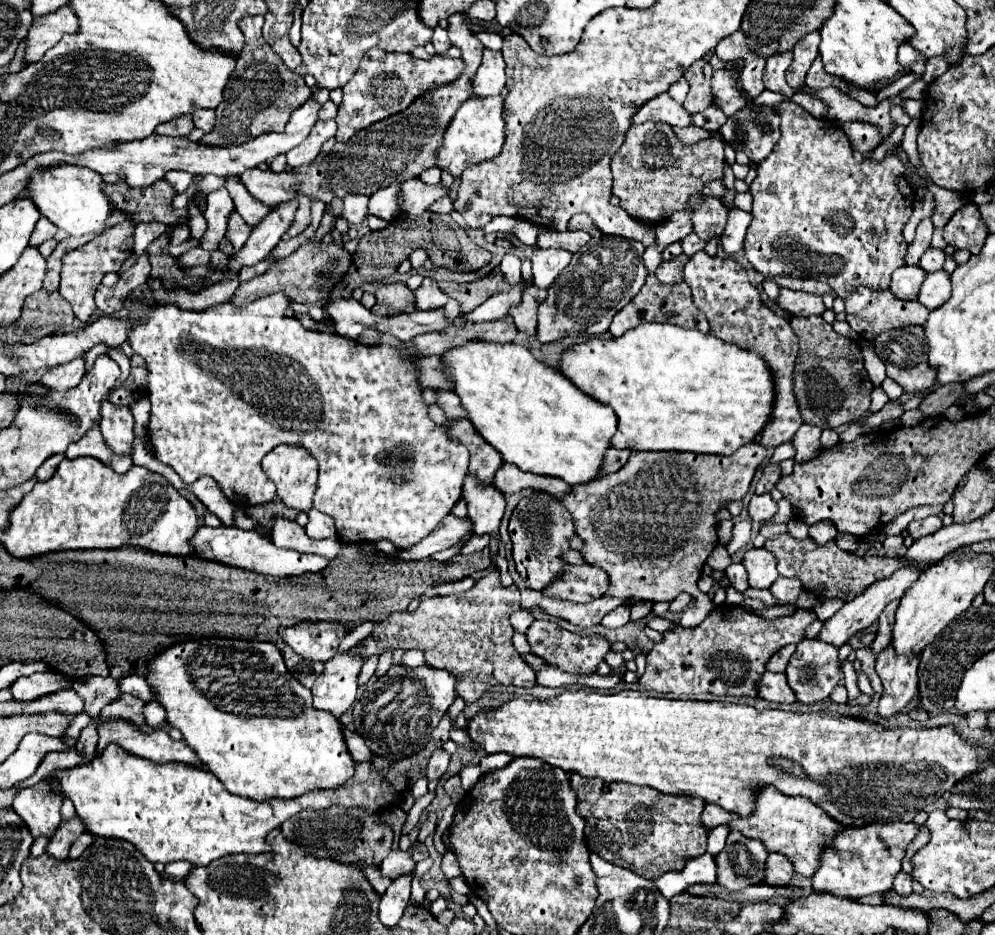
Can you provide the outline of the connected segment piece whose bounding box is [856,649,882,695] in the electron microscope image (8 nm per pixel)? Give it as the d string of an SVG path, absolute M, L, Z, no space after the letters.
M858 649L858 651L856 651L856 657L858 657L860 663L862 663L862 671L864 671L866 677L870 679L872 689L880 695L880 693L882 693L882 685L880 685L880 679L878 679L878 675L876 675L876 671L874 671L874 661L876 661L876 657L874 657L868 649Z

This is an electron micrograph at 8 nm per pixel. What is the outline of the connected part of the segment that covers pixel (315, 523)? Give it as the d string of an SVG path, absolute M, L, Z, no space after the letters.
M312 509L308 513L308 525L306 525L306 535L310 539L326 539L326 537L336 537L336 527L334 527L334 519Z

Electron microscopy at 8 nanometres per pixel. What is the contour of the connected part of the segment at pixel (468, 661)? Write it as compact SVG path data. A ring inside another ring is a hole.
M492 569L468 591L422 601L412 613L392 613L358 647L368 657L386 649L420 649L426 653L428 665L446 669L458 677L458 695L470 703L496 685L536 685L536 673L512 645L514 629L508 615L516 609L520 609L520 589L516 585L504 587L500 583L500 571Z

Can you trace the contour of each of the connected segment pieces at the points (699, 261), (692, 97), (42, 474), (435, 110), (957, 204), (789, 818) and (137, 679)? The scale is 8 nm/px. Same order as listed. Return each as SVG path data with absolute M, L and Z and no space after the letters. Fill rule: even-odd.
M701 250L688 259L683 268L683 276L692 289L694 305L706 315L710 323L710 335L738 345L740 349L754 351L766 361L772 371L776 391L774 407L770 423L762 429L758 443L764 447L778 447L792 441L802 425L802 419L794 395L794 361L798 355L798 339L788 319L776 315L768 305L764 305L764 301L760 299L760 291L748 281L744 267L734 259L711 257ZM696 271L700 271L700 277Z
M700 59L696 63L692 63L686 73L684 79L690 83L690 91L688 97L684 101L684 107L688 113L698 113L704 111L710 103L712 103L712 67L708 61Z
M60 453L60 455L52 455L48 461L44 461L42 463L42 467L40 467L40 471L36 471L36 479L38 481L46 481L46 479L50 479L50 475L56 471L56 467L58 467L58 463L64 459L64 453Z
M456 13L448 19L448 37L452 45L462 51L462 61L466 63L466 69L456 81L436 85L434 89L424 91L418 99L412 101L412 107L374 123L366 131L360 131L360 135L354 135L346 145L340 145L338 151L332 149L328 155L324 155L322 161L312 161L310 165L304 165L290 173L288 171L274 173L270 169L262 171L254 167L238 175L240 183L248 189L248 193L254 199L270 207L292 199L296 191L318 197L324 203L330 203L332 195L340 199L344 199L348 193L372 195L378 189L420 177L422 171L436 167L438 147L442 145L444 133L452 123L452 115L456 115L456 111L462 107L468 95L472 95L472 79L480 67L484 51L484 45L476 37L472 21L466 13Z
M928 180L928 189L932 191L934 195L934 213L932 213L932 221L934 221L934 227L944 227L950 217L962 207L968 203L968 195L966 193L960 193L960 191L948 191L948 189L942 189L938 187L932 181Z
M772 785L754 791L752 799L754 799L754 813L728 823L730 831L738 831L750 839L760 839L766 851L786 855L798 873L802 873L804 877L814 875L816 867L820 865L818 851L840 831L840 823L836 823L830 815L824 815L824 811L820 811L820 807L816 807L816 803L812 803L810 799L782 795Z
M128 675L128 677L124 677L118 683L120 683L120 691L122 693L136 695L142 701L150 701L152 699L152 691L148 691L148 683L144 683L142 675Z

